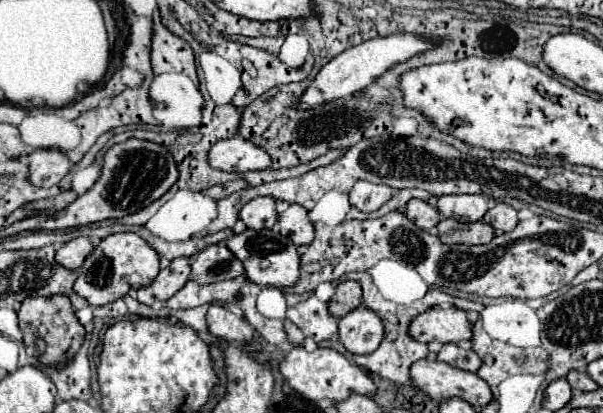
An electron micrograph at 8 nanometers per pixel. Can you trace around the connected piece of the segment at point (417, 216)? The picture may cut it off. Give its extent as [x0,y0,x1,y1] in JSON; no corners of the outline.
[406,199,442,231]

